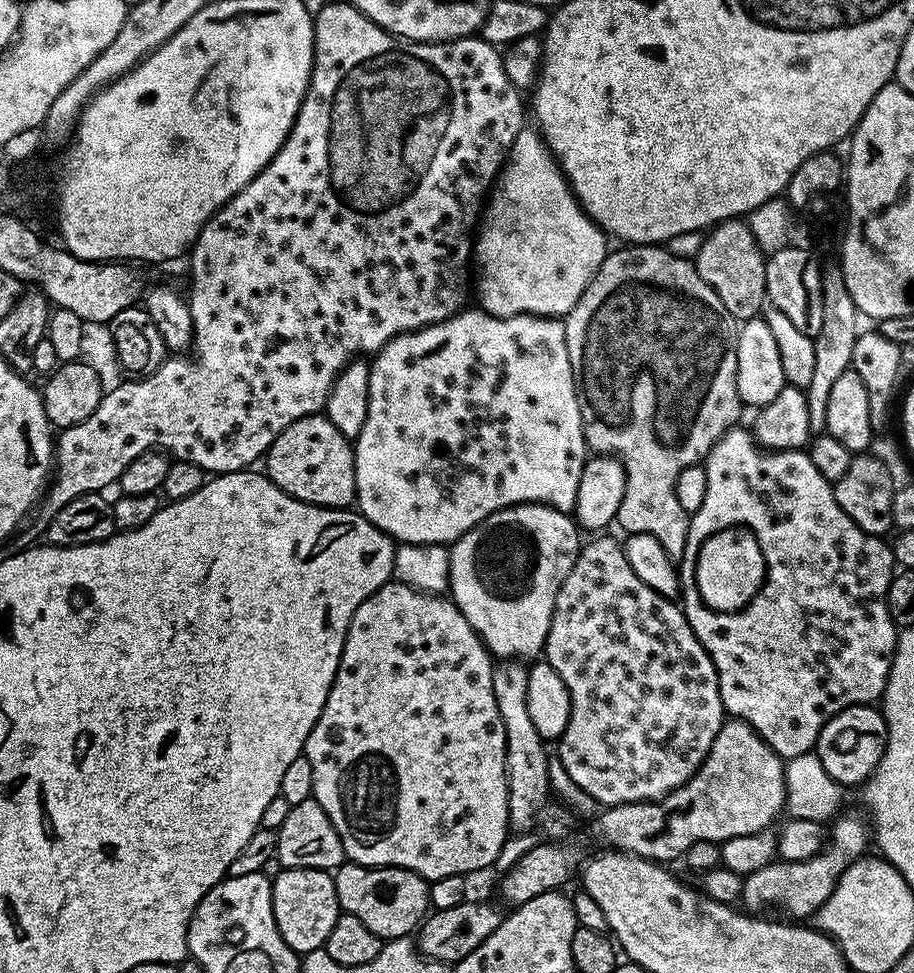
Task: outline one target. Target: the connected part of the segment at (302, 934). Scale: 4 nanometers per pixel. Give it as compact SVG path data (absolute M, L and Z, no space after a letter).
M285 868L277 873L272 880L272 909L282 938L297 954L323 948L342 911L333 873L309 868Z

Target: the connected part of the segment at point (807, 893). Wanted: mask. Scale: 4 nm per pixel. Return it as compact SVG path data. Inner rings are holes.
M840 814L831 821L826 832L823 848L816 856L806 858L802 862L790 862L777 859L771 864L763 864L749 876L744 877L744 885L740 891L740 900L745 904L747 911L759 913L759 908L777 908L785 912L788 918L815 917L818 911L834 894L834 886L838 886L838 878L850 867L855 860L865 855L867 844L870 844L870 828L860 816L844 816Z

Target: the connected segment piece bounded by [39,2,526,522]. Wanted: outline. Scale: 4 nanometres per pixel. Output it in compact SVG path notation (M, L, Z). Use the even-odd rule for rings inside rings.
M344 2L344 4L324 4L320 9L315 9L312 25L314 26L312 77L308 83L304 101L300 103L300 109L296 115L294 126L286 138L286 142L278 150L278 154L274 154L274 158L270 163L237 196L232 196L228 199L204 223L204 228L200 231L200 237L196 239L195 244L190 249L190 257L192 256L192 285L189 286L188 292L186 291L186 299L190 306L190 318L194 318L192 348L194 349L194 353L196 352L196 360L184 360L188 358L168 358L165 359L160 367L154 369L149 376L143 378L128 378L125 384L120 384L117 388L109 387L105 391L102 399L98 402L98 410L94 410L94 414L90 414L90 418L86 418L86 422L78 422L78 426L70 426L59 433L58 439L54 444L54 479L48 485L42 497L42 507L39 509L39 512L41 511L41 521L47 522L51 520L54 514L58 514L58 510L62 510L62 506L66 506L66 502L74 502L74 498L78 498L82 494L90 494L91 492L103 493L105 490L108 490L104 488L110 487L111 484L113 487L119 481L120 475L126 470L126 466L130 466L130 462L134 462L134 458L138 458L143 452L152 449L163 450L173 461L184 461L200 467L205 474L243 472L249 466L255 465L252 463L259 456L261 459L267 453L268 447L274 442L274 438L278 438L278 434L282 434L282 430L286 430L288 424L298 422L298 418L311 416L319 413L323 409L324 403L328 401L328 395L332 389L332 383L336 380L336 375L342 372L347 364L352 363L357 354L368 354L364 352L375 354L380 349L385 348L393 338L401 336L404 332L417 332L419 328L437 324L446 318L456 316L458 313L465 311L466 305L469 303L469 301L467 302L468 292L470 296L470 265L474 260L474 233L477 231L478 221L481 219L486 197L489 195L500 169L504 167L504 161L508 159L508 153L512 151L514 138L518 138L520 129L525 127L526 124L526 120L524 120L524 112L526 116L526 100L525 97L524 100L520 97L523 96L521 89L516 88L514 82L510 82L510 78L506 78L503 55L498 51L497 45L488 44L485 40L479 38L465 38L451 42L401 40L400 37L393 36L391 32L387 32L386 29L377 26L370 18L366 18L366 14L362 14L350 2Z

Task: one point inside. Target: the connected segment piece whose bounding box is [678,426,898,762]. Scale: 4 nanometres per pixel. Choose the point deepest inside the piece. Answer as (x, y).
(817, 638)

